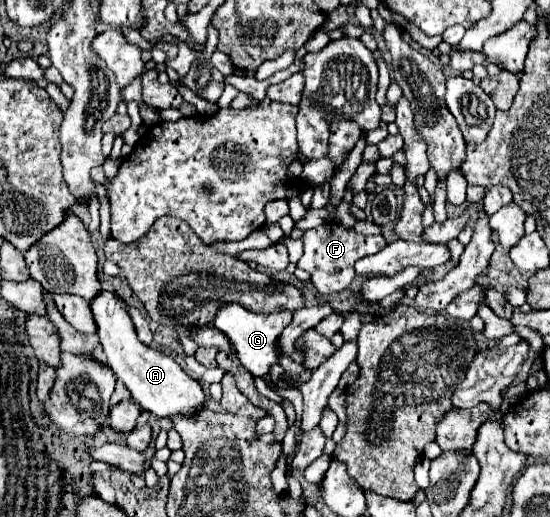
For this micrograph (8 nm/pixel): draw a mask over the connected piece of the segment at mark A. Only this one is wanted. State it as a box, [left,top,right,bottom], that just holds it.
[92,291,206,419]

